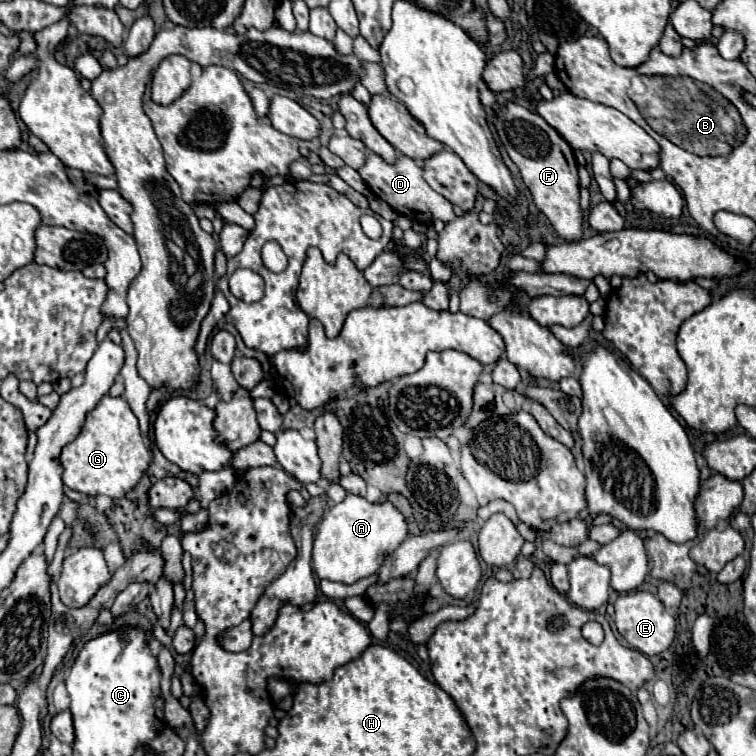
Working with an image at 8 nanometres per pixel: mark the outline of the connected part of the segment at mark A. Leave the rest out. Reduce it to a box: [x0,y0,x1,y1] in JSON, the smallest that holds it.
[312,494,408,584]

